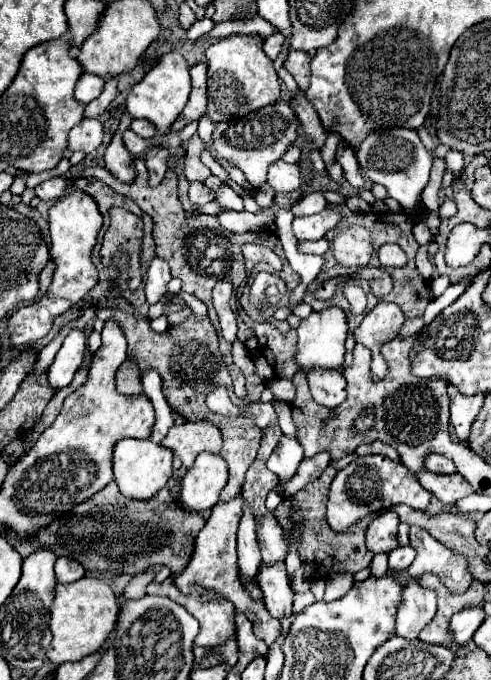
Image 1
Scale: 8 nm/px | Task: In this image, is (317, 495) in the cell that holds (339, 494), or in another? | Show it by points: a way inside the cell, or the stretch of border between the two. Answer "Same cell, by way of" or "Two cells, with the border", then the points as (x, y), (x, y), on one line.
Two cells, with the border (337, 472), (336, 477), (334, 477), (334, 480), (330, 485), (329, 499), (327, 502), (327, 522), (329, 523)

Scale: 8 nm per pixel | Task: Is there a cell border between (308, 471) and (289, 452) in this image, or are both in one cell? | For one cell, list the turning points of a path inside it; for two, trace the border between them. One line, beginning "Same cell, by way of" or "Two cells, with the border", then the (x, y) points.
Two cells, with the border (279, 482), (284, 482), (285, 480), (291, 479), (296, 474), (296, 471), (298, 470), (300, 463), (303, 461), (303, 458)

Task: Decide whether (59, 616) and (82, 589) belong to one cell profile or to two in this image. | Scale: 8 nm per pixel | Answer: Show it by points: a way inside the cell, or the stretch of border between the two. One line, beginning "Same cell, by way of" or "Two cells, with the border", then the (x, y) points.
Same cell, by way of (73, 606)

